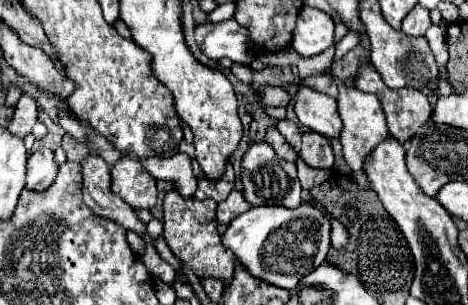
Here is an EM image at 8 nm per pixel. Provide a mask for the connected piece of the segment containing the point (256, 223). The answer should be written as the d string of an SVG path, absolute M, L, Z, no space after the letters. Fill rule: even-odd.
M303 201L297 209L285 209L283 205L251 207L229 223L223 245L235 253L253 277L283 289L295 289L301 277L325 261L331 249L331 223L309 201Z

